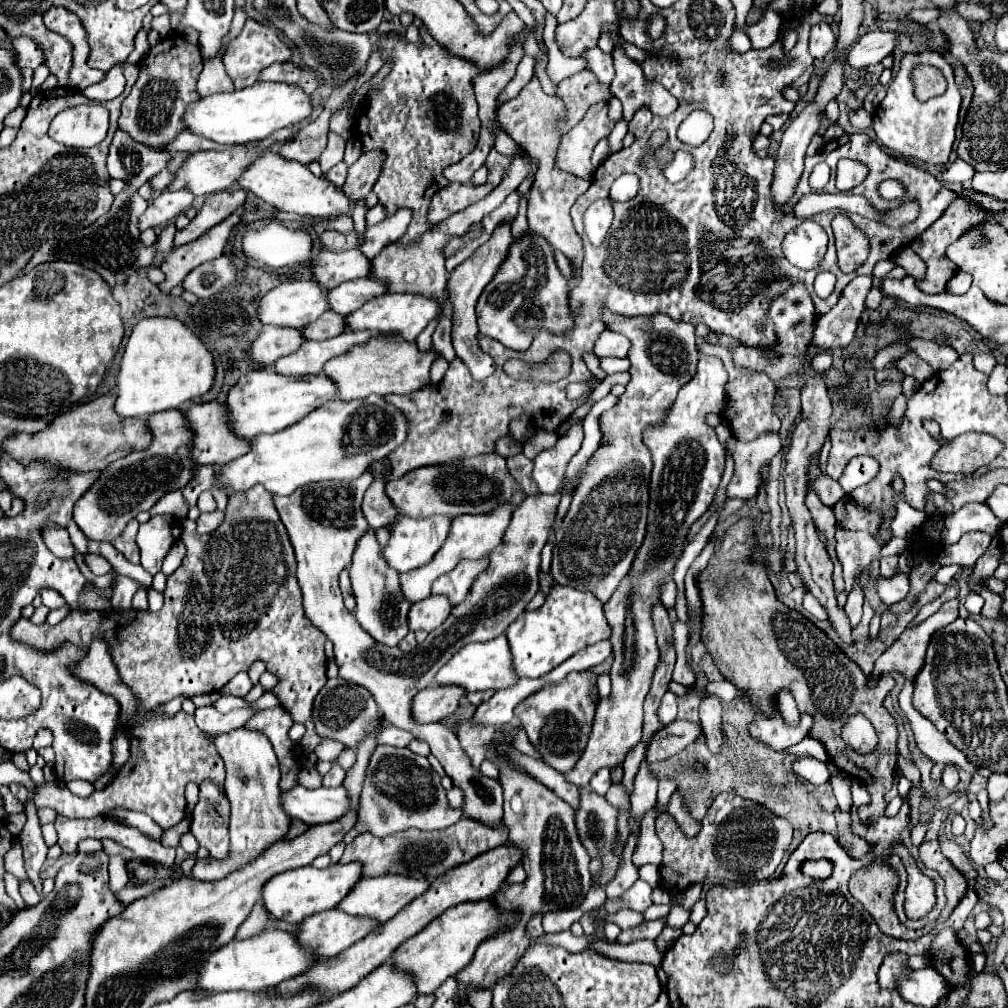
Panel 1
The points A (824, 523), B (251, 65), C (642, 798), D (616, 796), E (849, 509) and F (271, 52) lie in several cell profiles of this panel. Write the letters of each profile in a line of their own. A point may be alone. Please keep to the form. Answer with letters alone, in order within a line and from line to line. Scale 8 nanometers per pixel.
A
B F
C
D
E

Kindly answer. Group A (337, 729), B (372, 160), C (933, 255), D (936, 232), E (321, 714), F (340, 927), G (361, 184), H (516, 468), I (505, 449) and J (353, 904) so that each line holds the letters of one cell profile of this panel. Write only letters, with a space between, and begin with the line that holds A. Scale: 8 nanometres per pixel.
A E
B G
C D
F
H
I
J

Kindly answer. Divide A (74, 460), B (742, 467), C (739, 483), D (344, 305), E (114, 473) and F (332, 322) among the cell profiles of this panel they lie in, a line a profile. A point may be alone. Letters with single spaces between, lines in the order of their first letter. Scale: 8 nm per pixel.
A
B C
D
E
F

